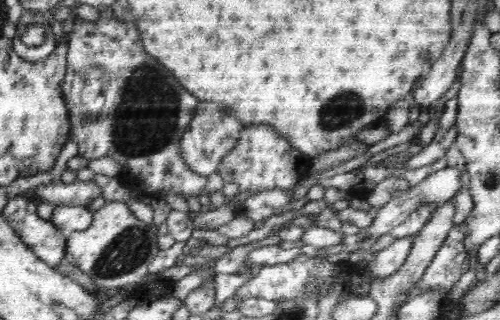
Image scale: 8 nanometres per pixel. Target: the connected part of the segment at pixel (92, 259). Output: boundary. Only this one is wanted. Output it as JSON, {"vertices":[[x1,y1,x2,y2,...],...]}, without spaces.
{"vertices":[[114,201,93,213,93,223,67,237,65,260,84,271,98,290,115,290,142,284,151,276,148,266,158,255,157,235,153,225,136,218,127,204]]}

